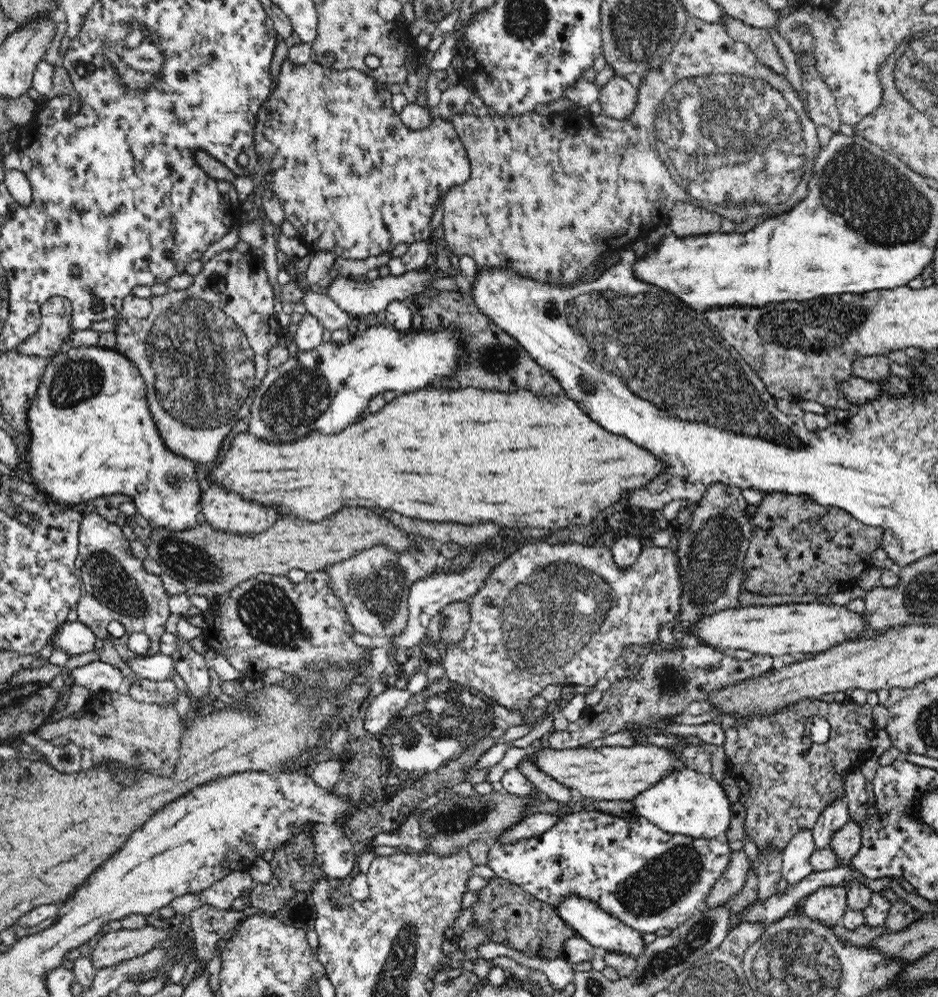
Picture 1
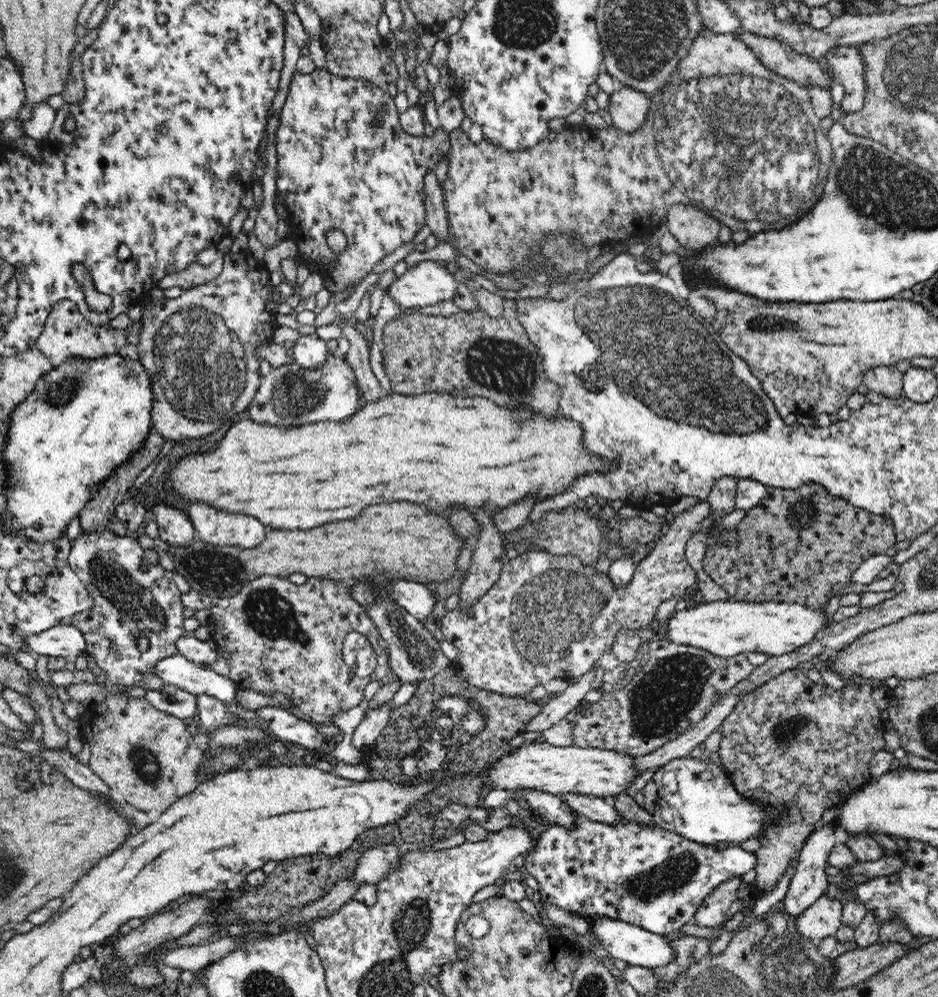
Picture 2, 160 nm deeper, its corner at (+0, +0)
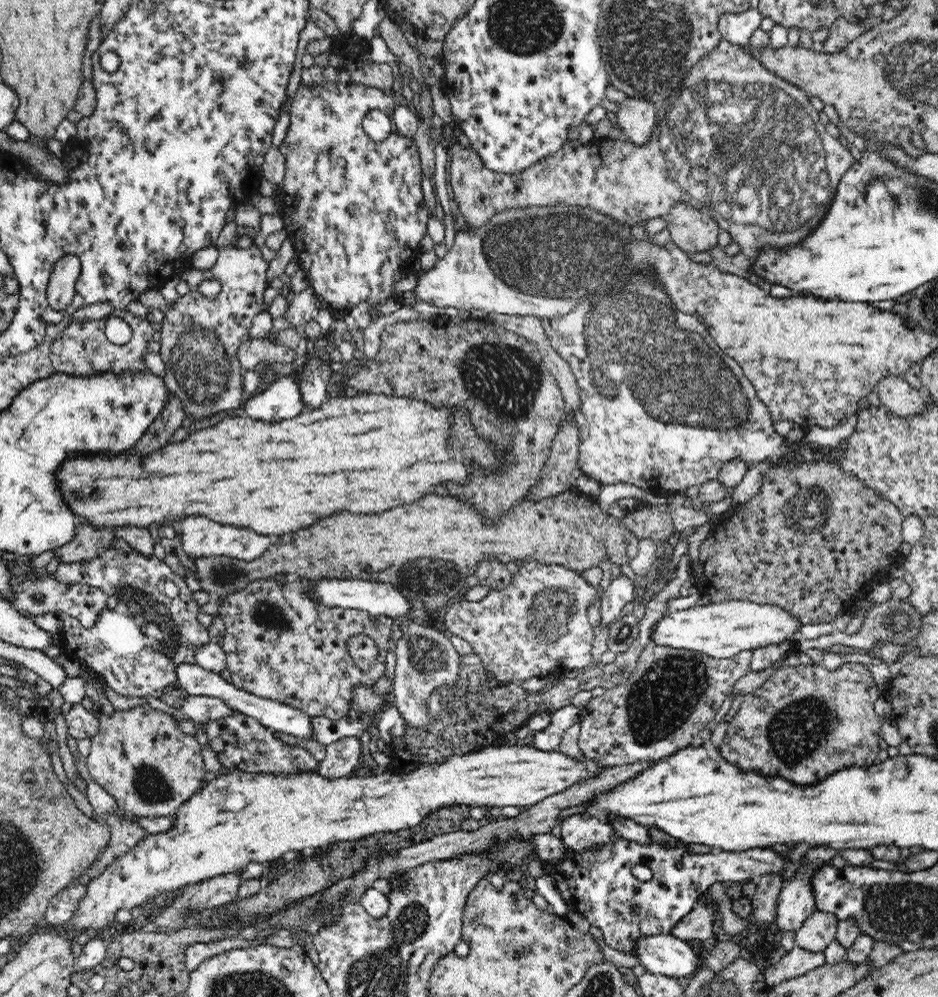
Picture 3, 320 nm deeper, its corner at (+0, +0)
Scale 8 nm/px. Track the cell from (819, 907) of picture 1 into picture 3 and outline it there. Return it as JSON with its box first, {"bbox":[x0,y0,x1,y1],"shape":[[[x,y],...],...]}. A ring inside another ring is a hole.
{"bbox":[795,911,838,952],"shape":[[[814,911],[804,922],[802,928],[795,932],[795,944],[810,952],[825,952],[826,947],[835,940],[838,919],[830,913]]]}

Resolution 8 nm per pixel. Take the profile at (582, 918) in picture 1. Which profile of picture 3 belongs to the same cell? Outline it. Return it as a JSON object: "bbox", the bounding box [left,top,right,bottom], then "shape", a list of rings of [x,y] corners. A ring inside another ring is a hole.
{"bbox":[635,934,702,981],"shape":[[[671,934],[642,937],[637,942],[635,956],[648,972],[681,981],[694,976],[702,964],[690,944]]]}

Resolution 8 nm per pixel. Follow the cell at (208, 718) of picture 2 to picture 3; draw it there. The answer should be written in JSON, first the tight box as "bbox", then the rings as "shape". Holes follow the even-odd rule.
{"bbox":[206,713,320,776],"shape":[[[238,713],[222,720],[206,723],[209,748],[221,763],[221,773],[240,771],[248,774],[268,774],[272,776],[296,776],[296,774],[314,774],[320,762],[300,746],[290,746],[275,736],[275,732],[263,726],[254,718]]]}

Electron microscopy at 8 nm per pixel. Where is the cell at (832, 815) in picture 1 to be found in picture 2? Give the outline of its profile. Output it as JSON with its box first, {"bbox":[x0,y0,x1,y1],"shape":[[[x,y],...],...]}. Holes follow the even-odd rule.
{"bbox":[782,821,837,918],"shape":[[[834,821],[825,824],[820,830],[812,832],[805,840],[804,847],[801,849],[794,866],[794,876],[788,882],[788,890],[782,898],[782,912],[793,918],[798,918],[807,908],[810,908],[822,895],[828,886],[828,875],[826,875],[826,868],[828,868],[828,858],[830,852],[837,846],[836,827]]]}

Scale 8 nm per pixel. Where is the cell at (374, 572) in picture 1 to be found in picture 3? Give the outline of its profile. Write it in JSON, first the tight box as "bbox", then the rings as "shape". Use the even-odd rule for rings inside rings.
{"bbox":[394,621,461,730],"shape":[[[412,621],[407,626],[400,624],[402,638],[394,643],[397,663],[394,672],[394,704],[410,728],[426,730],[431,718],[427,712],[430,693],[438,687],[456,689],[461,673],[461,654],[454,648],[440,628],[424,627]]]}

